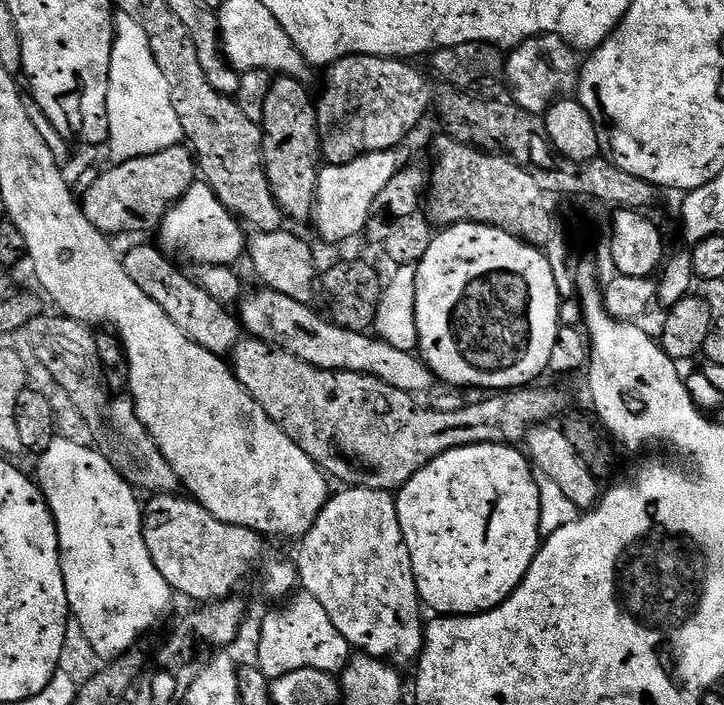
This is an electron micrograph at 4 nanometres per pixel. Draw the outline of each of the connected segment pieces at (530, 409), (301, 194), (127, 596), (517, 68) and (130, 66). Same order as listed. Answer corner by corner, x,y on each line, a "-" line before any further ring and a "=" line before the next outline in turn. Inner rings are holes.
255,338
241,339
236,348
230,354
230,367
232,373
238,378
238,382
250,394
250,398
254,398
254,402
258,402
258,406
262,406
262,410
266,410
266,414
272,421
287,434
293,442
304,451
307,456
314,461
317,468
323,470
333,481
341,480
341,485
350,488
365,488
366,490
378,490
379,492
395,493
406,482
410,482
410,478
414,474
418,474
418,470
422,470
422,466
426,466
430,462
434,462
434,458
438,458
442,454
446,454
455,448
462,446
474,446
475,444
510,444
519,445
521,441
527,437
528,433
534,428
547,425
557,416
557,418
565,415
566,409
569,407
568,396
564,392
559,392
556,388
540,388
536,386
526,386
521,390
514,390
505,394
489,395
482,402
477,404
465,403
449,412
438,410
434,406
423,408
420,404
415,404
413,393
403,392
394,386
390,386
386,382
382,382
377,376
369,376
366,372
335,372
334,370
322,370
310,366
310,362
302,362
302,358
298,358
294,354
284,351
282,348
276,347
275,344
267,344
265,340
257,340
=
291,76
273,79
269,83
264,104
264,137
260,143
264,173
281,212
289,221
313,219
318,169
322,164
320,131
316,125
316,105
313,97
308,97
304,86
301,81
293,80
=
63,434
57,435
50,448
35,461
34,480
50,506
58,530
56,541
60,547
60,565
71,619
75,627
76,624
80,627
93,654
104,660
100,662
111,662
137,647
140,636
146,635
171,606
174,593
166,578
158,574
150,550
146,550
144,514
141,501
136,501
137,489
126,483
122,474
118,474
95,447
85,444
67,440
=
530,36
511,49
506,56
506,88
522,110
533,114
548,111
555,100
565,99
580,83
582,60
577,49
557,36
=
120,14
115,17
114,27
116,39
112,41
112,57
110,58
110,78
108,79
108,101
104,107
106,113
106,149
115,163
121,164
134,158
158,154
168,147
179,145
184,140
182,126
178,126
178,114
174,114
174,106
170,102
170,86
166,86
166,78
162,70
158,70
158,62
154,62
154,54
148,45
146,30
134,22
134,18

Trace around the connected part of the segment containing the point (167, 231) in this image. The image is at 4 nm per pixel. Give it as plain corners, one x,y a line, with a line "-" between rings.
196,180
185,196
170,207
158,229
159,245
167,253
180,252
203,267
233,267
246,252
246,234
241,223
222,206
213,188

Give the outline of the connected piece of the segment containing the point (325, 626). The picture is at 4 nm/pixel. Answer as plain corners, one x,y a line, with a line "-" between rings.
301,591
280,607
284,606
285,608
270,613
260,624
260,641
256,644
255,663
261,674
271,682
294,671
343,673
348,667
350,649
346,638
342,638
334,622
330,622
330,614
322,610
322,602
318,602
318,598
308,592

